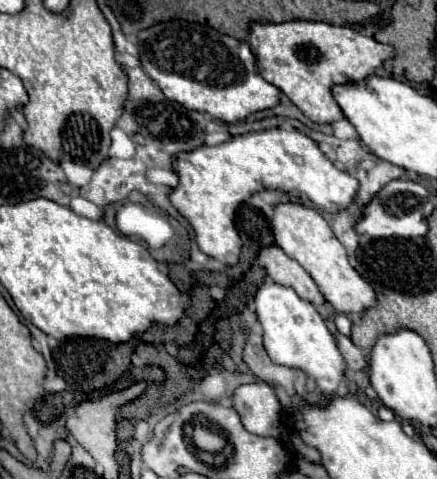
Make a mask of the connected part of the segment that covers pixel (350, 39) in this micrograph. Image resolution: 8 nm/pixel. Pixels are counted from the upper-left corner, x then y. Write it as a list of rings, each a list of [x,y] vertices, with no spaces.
[[[293,20],[283,24],[253,24],[249,34],[249,46],[257,58],[257,70],[267,78],[267,82],[279,86],[283,94],[313,122],[317,124],[333,124],[337,120],[343,120],[343,112],[333,98],[333,86],[337,84],[351,84],[351,82],[363,82],[365,78],[373,76],[375,70],[389,58],[395,56],[395,50],[387,44],[377,42],[375,38],[367,38],[359,34],[357,30],[349,26],[333,26],[325,22],[305,22],[305,20]]]

